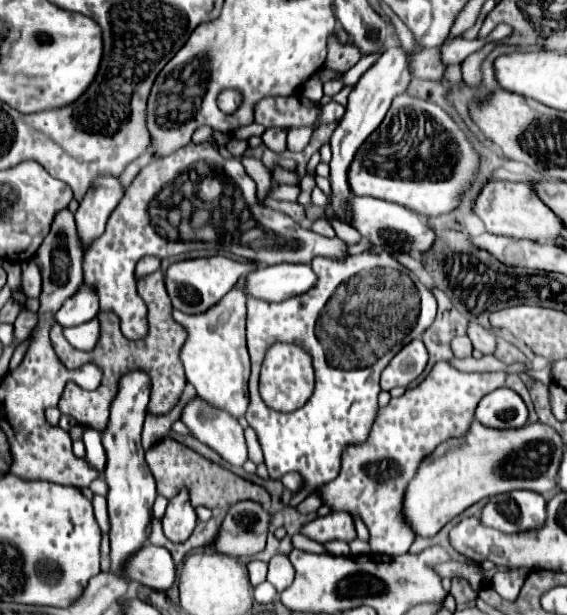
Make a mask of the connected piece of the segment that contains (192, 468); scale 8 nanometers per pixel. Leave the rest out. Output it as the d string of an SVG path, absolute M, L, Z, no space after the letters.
M167 437L145 453L145 461L149 464L149 470L157 484L157 494L161 494L165 498L173 498L185 486L191 494L193 508L199 504L207 506L207 508L227 508L227 506L235 504L237 500L247 500L247 498L263 504L265 508L271 506L271 496L263 486L249 482L249 480L225 470L223 466L207 460L205 456L197 454L195 450L180 445L183 444Z

